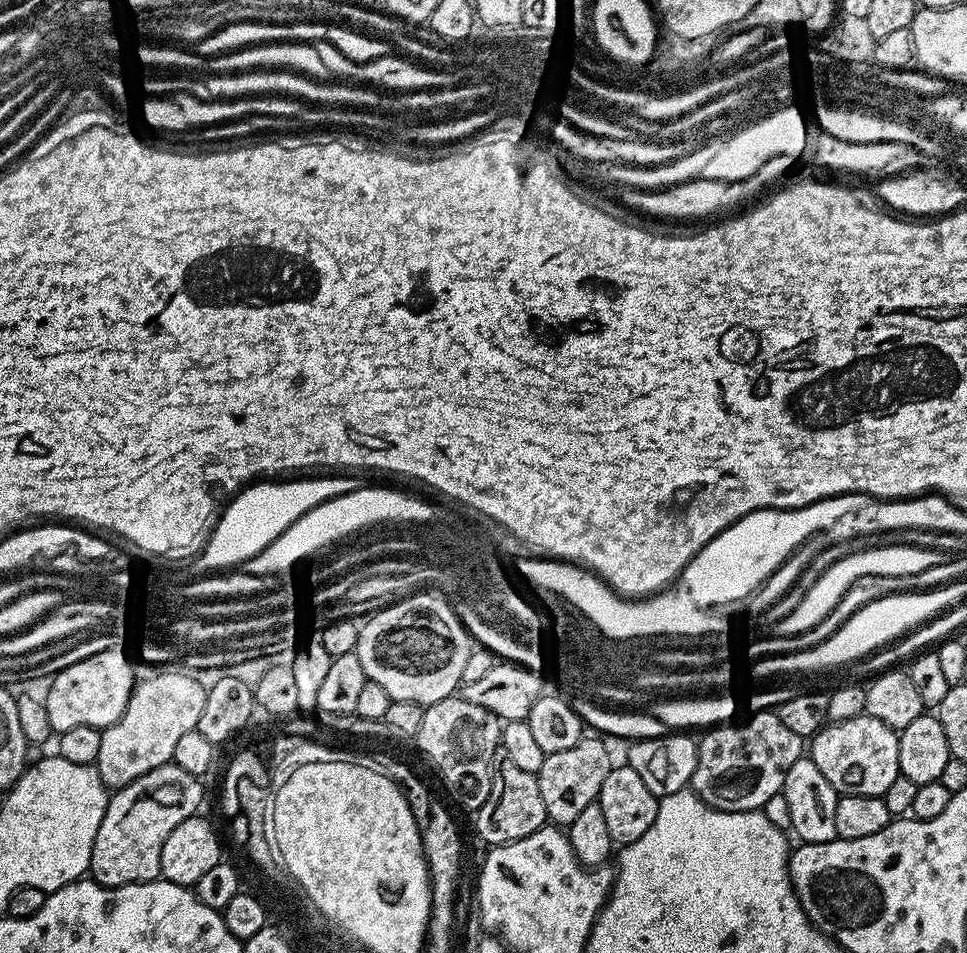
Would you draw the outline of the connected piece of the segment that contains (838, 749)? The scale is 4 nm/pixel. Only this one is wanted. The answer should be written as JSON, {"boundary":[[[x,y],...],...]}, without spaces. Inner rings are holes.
{"boundary":[[[862,715],[858,718],[846,718],[846,722],[837,724],[828,722],[811,737],[810,759],[822,774],[826,774],[826,782],[834,786],[837,793],[866,794],[867,796],[883,796],[884,791],[900,775],[898,766],[897,729],[878,722],[878,718]]]}

